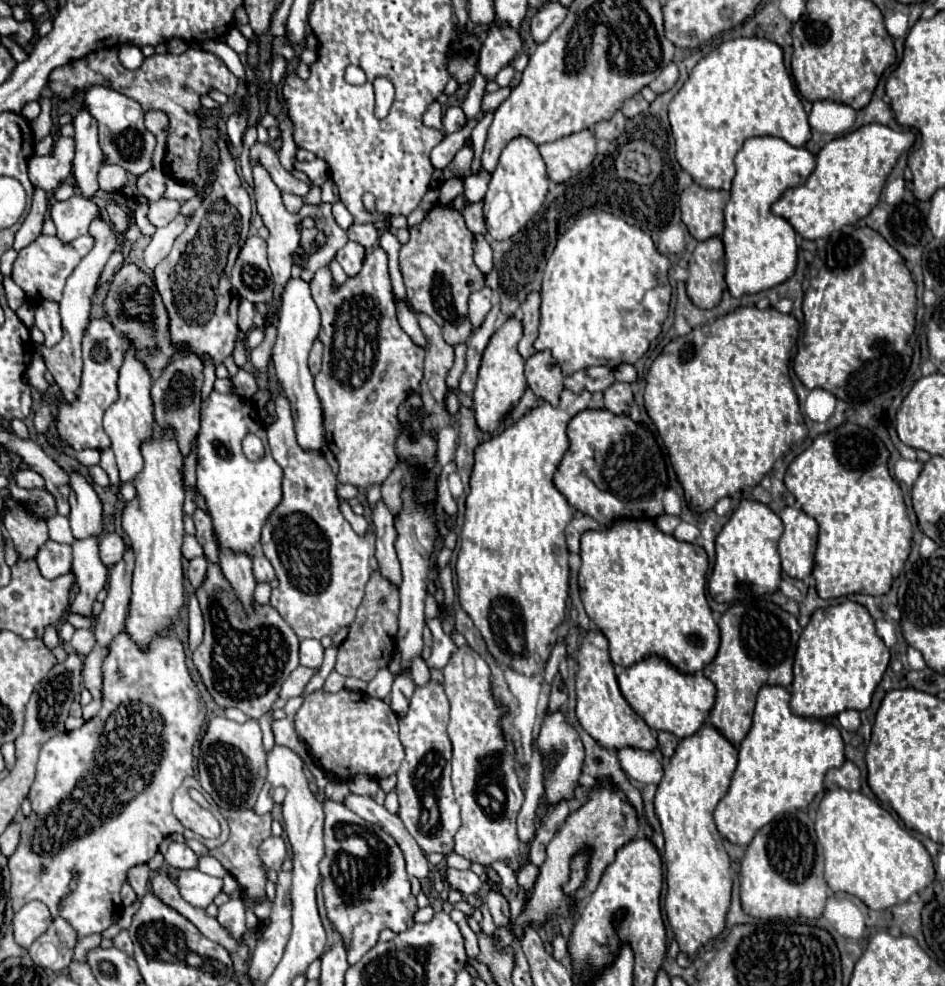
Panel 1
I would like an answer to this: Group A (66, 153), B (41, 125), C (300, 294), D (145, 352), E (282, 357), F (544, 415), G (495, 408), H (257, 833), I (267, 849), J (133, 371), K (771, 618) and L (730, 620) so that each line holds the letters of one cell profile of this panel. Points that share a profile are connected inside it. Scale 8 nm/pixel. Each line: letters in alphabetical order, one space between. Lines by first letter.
A
B
C E
D
F
G
H
I
J
K L

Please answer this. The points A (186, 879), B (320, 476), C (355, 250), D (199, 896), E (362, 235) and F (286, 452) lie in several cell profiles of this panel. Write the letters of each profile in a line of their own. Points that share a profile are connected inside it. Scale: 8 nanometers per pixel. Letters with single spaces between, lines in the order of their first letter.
A D
B F
C
E

